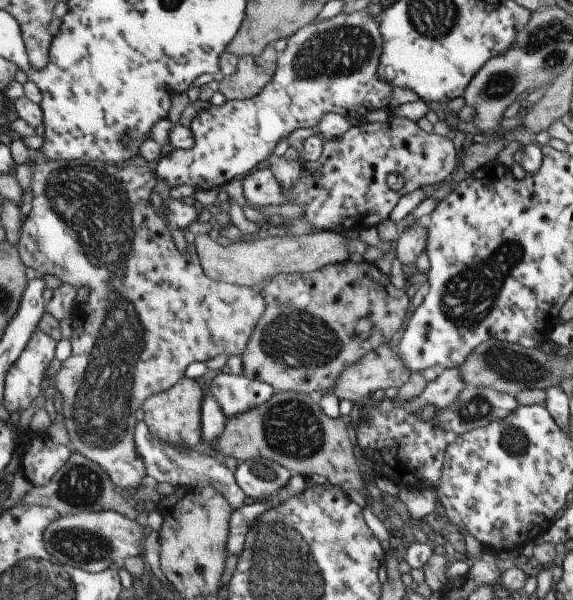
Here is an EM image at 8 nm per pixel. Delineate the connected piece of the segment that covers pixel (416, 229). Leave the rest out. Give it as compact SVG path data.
M418 220L400 233L395 252L401 264L413 265L417 262L417 257L426 250L427 237L427 227L421 225Z

